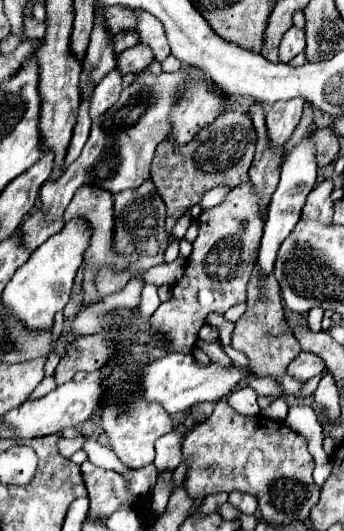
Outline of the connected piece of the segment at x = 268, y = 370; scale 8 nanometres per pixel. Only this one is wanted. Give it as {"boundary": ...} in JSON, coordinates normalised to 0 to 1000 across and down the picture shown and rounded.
{"boundary":[[[747,493],[735,501],[730,524],[724,524],[718,573],[724,573],[718,588],[683,610],[672,652],[718,667],[735,704],[747,704],[747,708],[794,708],[817,723],[823,746],[834,746],[834,761],[840,765],[875,765],[875,761],[904,765],[910,761],[910,746],[892,746],[892,750],[869,750],[863,746],[875,727],[881,727],[881,719],[869,719],[869,716],[858,716],[852,708],[834,704],[834,689],[869,670],[875,655],[869,655],[869,644],[858,640],[846,618],[834,614],[828,595],[823,595],[811,531],[799,527],[794,512],[782,512],[776,520],[759,520],[759,508],[753,508]]]}

